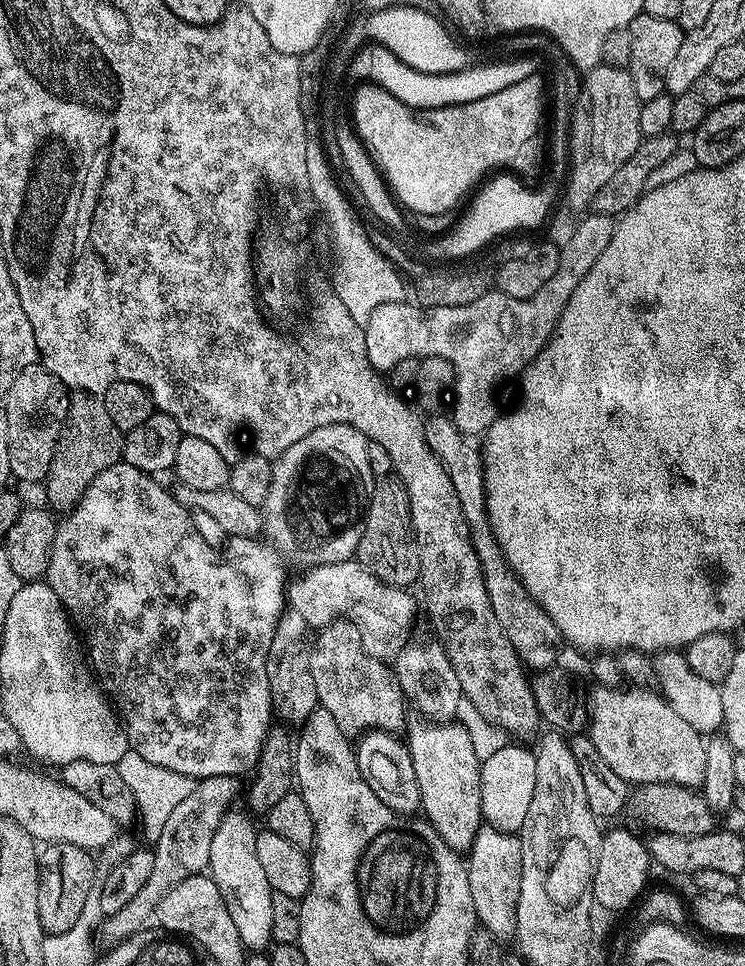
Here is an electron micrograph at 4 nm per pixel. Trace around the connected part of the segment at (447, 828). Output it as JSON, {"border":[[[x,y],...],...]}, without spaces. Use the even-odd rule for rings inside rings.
{"border":[[[459,722],[419,723],[407,725],[406,745],[421,791],[420,807],[428,823],[446,842],[446,846],[450,846],[455,852],[467,853],[484,820],[480,797],[482,761],[474,754],[470,734]]]}

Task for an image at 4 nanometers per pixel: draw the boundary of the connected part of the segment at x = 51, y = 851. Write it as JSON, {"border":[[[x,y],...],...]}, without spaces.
{"border":[[[48,844],[39,853],[38,918],[49,937],[68,934],[94,882],[97,857],[73,844]]]}

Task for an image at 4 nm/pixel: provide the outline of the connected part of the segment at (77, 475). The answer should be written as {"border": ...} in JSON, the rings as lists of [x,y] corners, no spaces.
{"border":[[[92,394],[71,397],[66,427],[56,444],[56,457],[50,462],[46,477],[48,484],[47,507],[56,514],[67,514],[79,504],[85,490],[110,466],[121,463],[122,433],[110,422],[103,399]]]}

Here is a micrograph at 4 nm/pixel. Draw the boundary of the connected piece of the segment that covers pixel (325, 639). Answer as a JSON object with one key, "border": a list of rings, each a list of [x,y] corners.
{"border":[[[341,618],[319,629],[317,636],[320,637],[316,645],[310,649],[308,670],[314,678],[319,707],[330,710],[334,722],[338,722],[349,738],[373,730],[399,733],[406,724],[404,691],[400,688],[395,671],[364,648],[364,639],[358,626]]]}

